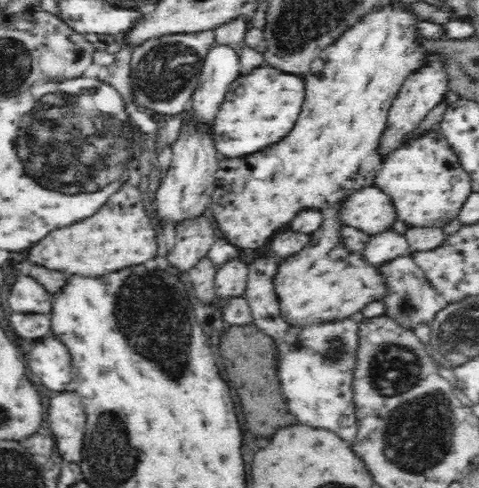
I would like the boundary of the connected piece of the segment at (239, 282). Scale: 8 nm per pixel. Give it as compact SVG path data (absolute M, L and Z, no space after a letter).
M238 256L218 265L215 275L216 298L243 296L247 277L248 264L241 261Z

